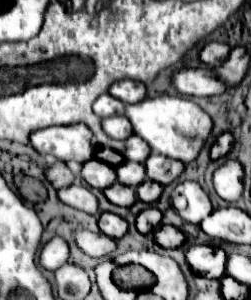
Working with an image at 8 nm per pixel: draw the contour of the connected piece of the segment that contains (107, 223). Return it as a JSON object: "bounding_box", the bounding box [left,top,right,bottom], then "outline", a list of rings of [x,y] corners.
{"bounding_box":[99,212,127,240],"outline":[[[103,212],[103,216],[99,218],[99,228],[101,228],[101,232],[103,234],[107,234],[109,238],[115,238],[115,240],[119,240],[119,238],[123,238],[125,234],[127,234],[127,222],[121,218],[121,216],[117,216],[117,214],[111,214],[111,212]]]}

